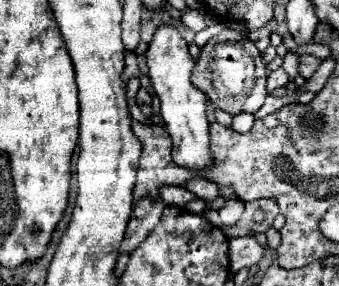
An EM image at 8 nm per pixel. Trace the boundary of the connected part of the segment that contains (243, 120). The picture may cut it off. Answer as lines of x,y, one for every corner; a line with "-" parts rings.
238,114
234,116
234,122
232,122
232,128
236,132
248,132
254,124
254,116
252,114

